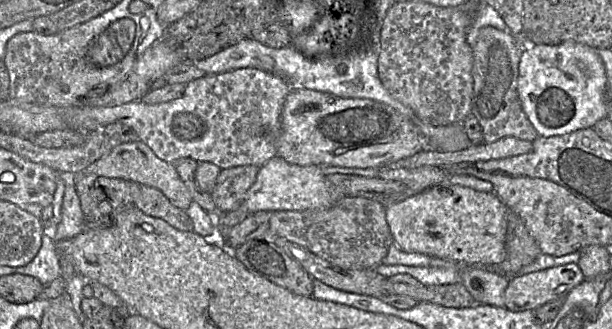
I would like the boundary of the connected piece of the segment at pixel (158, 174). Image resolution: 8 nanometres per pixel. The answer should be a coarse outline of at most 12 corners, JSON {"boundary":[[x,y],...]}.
{"boundary":[[142,141],[112,143],[85,173],[160,190],[177,208],[193,200],[172,163]]}

